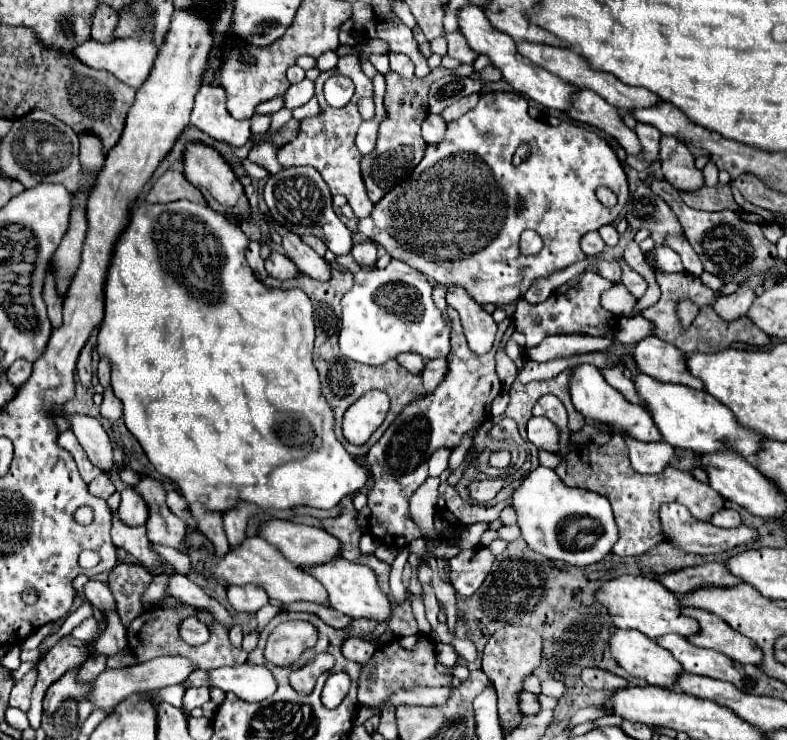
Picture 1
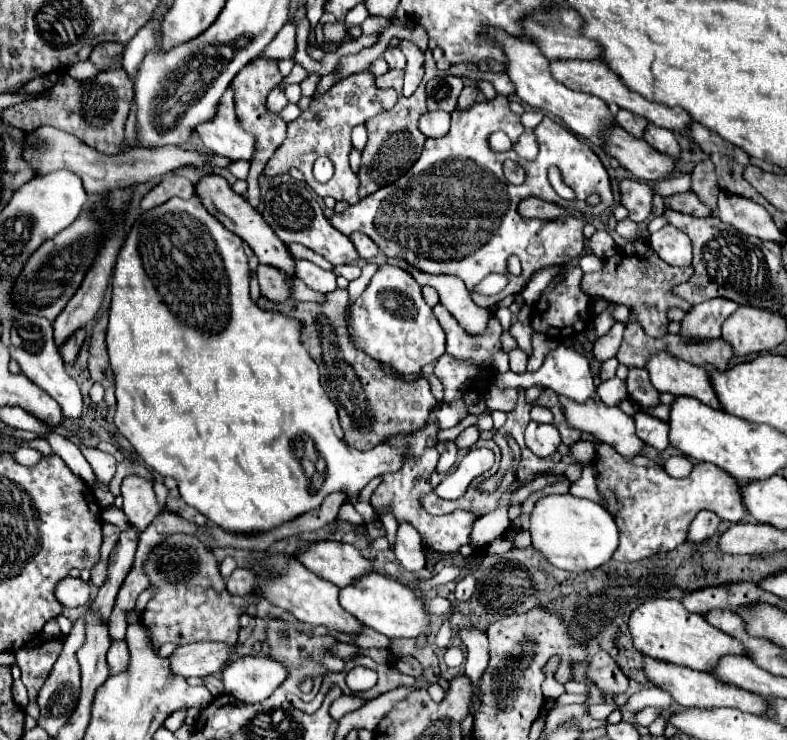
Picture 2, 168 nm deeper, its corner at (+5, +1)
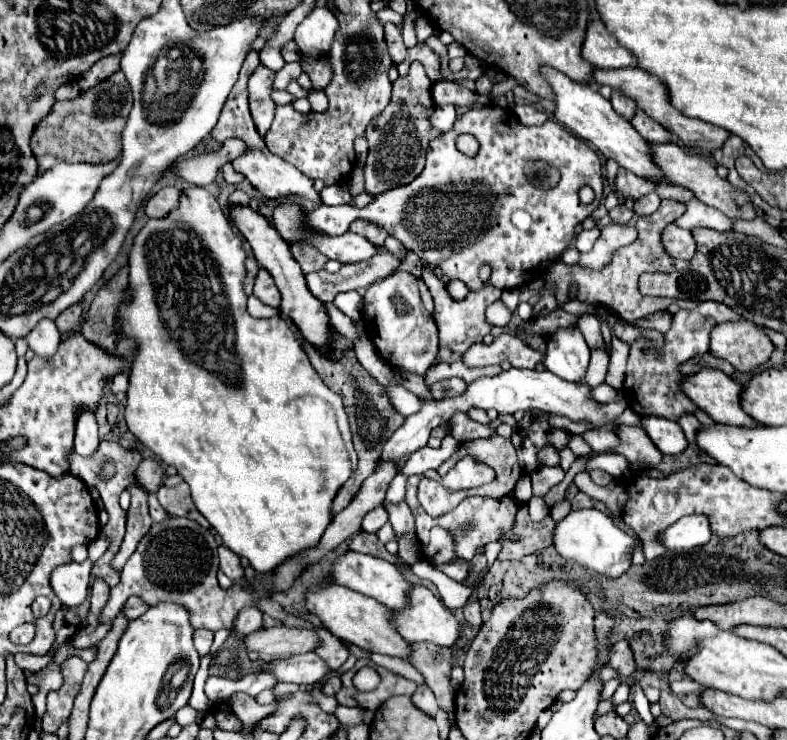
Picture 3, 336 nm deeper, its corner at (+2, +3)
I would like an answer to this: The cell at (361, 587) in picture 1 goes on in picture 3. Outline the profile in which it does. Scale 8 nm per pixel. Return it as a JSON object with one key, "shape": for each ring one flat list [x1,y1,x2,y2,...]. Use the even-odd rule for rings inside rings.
{"shape":[[412,586,410,590,410,604,406,610,398,610,394,612,394,624,398,626,398,632,410,642,432,642,436,646,446,646,452,648,460,636,462,636,462,624,458,622,458,618,454,616,454,612,450,612,428,588,424,586]]}

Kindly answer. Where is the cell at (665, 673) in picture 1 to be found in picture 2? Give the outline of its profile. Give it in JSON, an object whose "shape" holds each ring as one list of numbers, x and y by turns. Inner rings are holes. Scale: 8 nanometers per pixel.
{"shape":[[643,658,643,672,647,676,647,680,669,692,671,698,675,700,675,704,683,706,683,708,717,708,717,706,731,706,737,708,741,712,749,712,749,714,765,714,767,712,767,704,761,696,757,694,749,694,741,688,735,686,727,686,723,682,719,682,717,678,713,678,711,674,703,674,699,670,687,670,687,666,671,666,671,662,659,662,659,658]]}

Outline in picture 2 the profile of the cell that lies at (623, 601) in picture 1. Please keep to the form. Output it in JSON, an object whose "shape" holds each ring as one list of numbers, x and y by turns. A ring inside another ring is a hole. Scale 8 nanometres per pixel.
{"shape":[[649,598,641,602,629,616,629,632,639,652,703,672,709,672,725,654,743,654,739,640,719,632,699,614,691,614,679,600]]}

